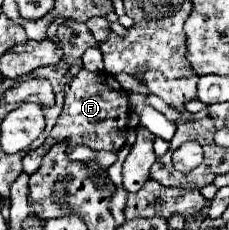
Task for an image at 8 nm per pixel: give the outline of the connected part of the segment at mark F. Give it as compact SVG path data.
M85 68L79 70L79 74L65 86L65 106L59 116L59 122L39 148L27 152L27 156L23 158L23 172L33 174L39 168L45 150L49 150L49 146L53 146L53 142L59 142L61 138L69 140L69 148L85 144L93 150L117 152L121 146L125 146L129 112L131 110L127 92L121 88L121 84L115 80L113 74L89 72Z

